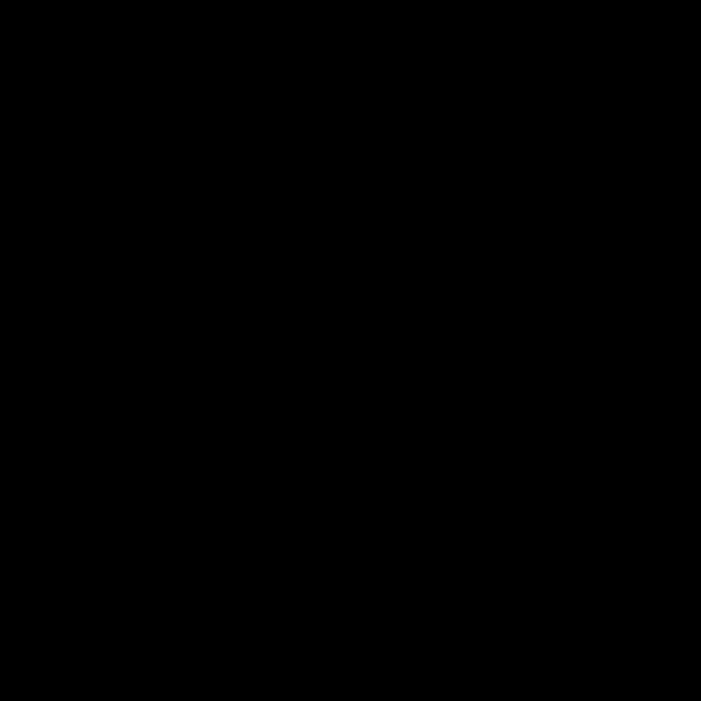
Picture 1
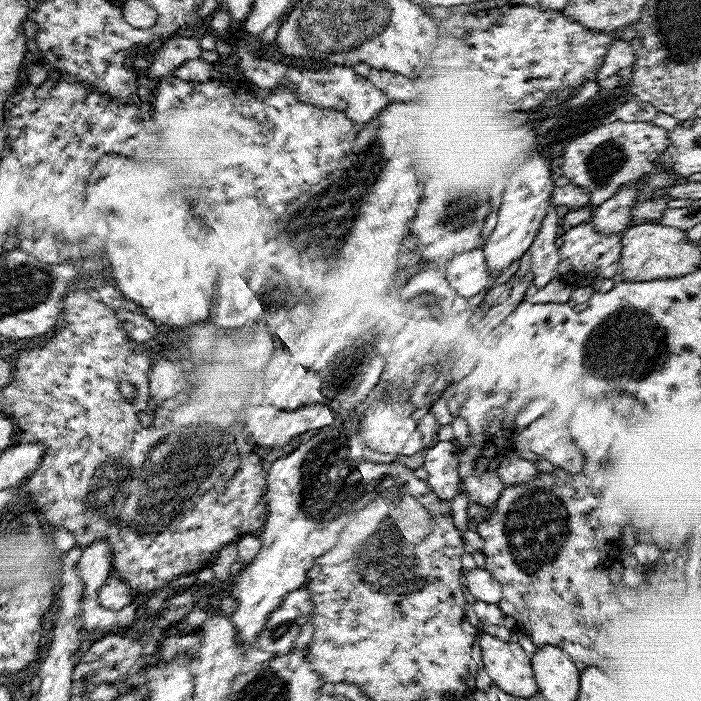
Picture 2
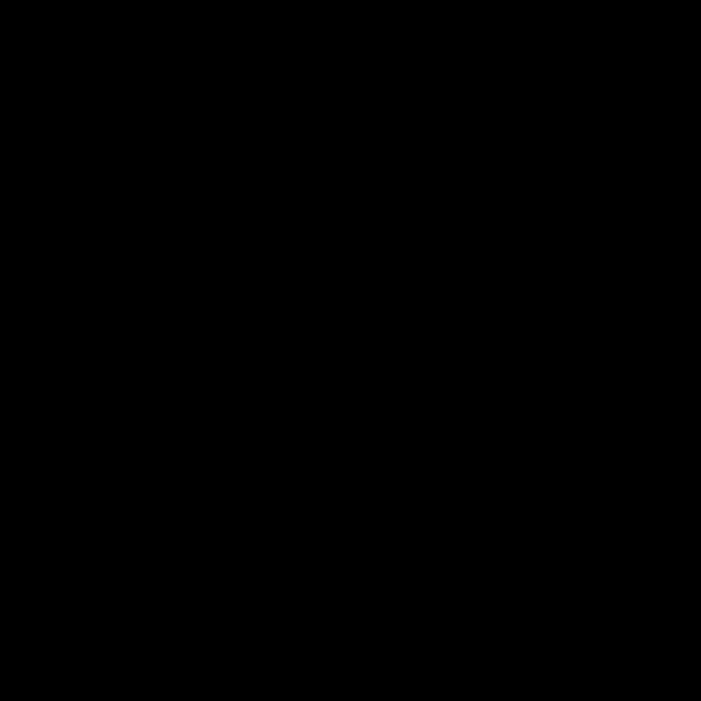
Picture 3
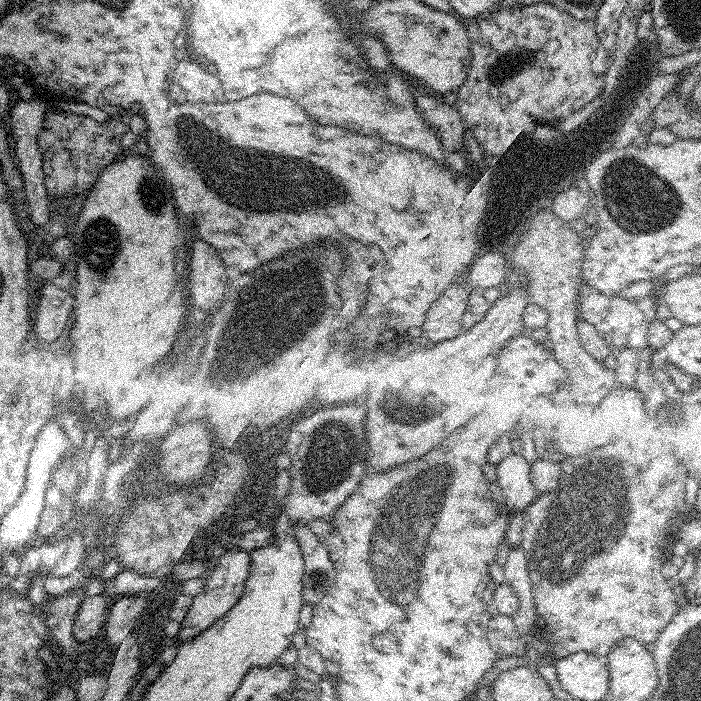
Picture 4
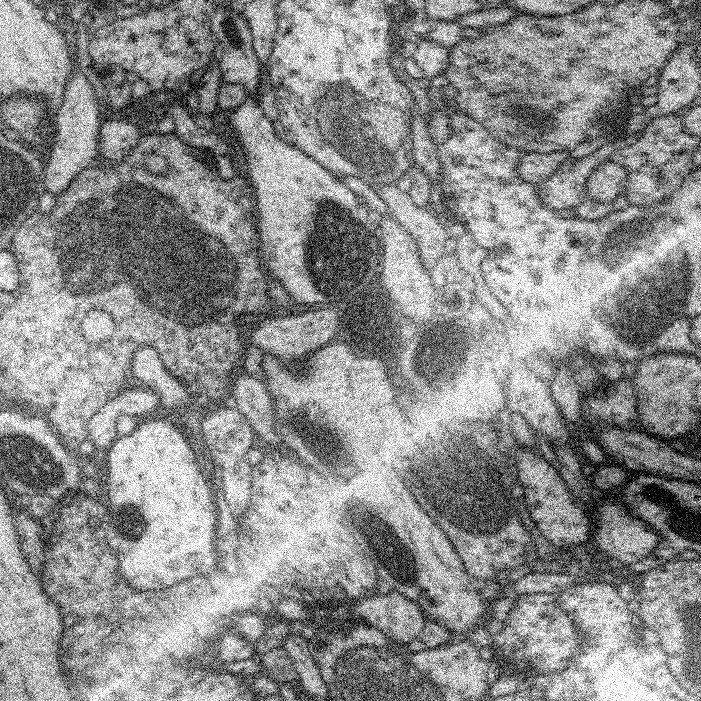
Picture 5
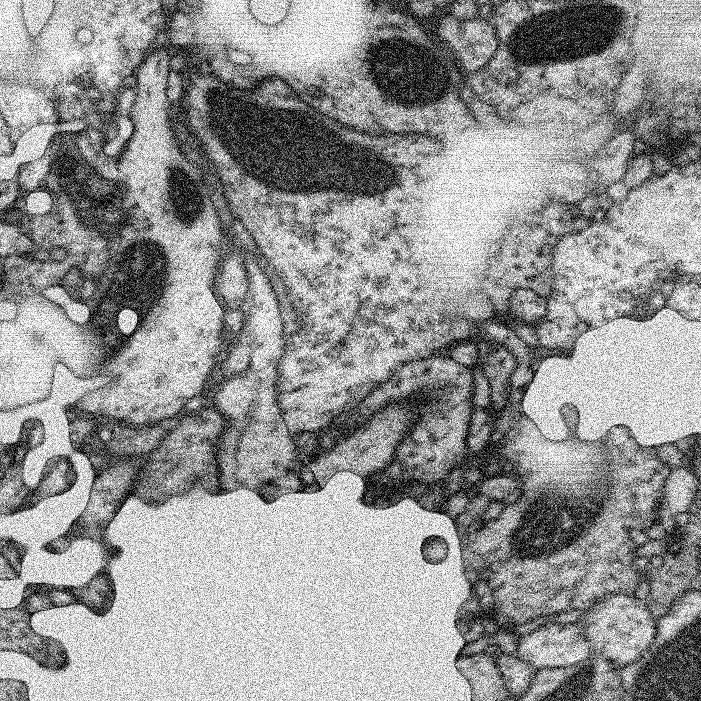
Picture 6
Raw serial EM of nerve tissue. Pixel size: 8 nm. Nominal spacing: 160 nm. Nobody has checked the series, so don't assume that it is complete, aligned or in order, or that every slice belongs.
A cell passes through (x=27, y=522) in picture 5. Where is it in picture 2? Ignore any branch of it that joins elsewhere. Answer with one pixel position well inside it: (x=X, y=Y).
(x=9, y=174)

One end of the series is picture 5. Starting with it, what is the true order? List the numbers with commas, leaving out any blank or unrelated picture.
5, 2, 4, 6

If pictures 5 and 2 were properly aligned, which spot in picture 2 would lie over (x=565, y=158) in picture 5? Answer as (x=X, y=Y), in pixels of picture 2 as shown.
(x=554, y=484)

